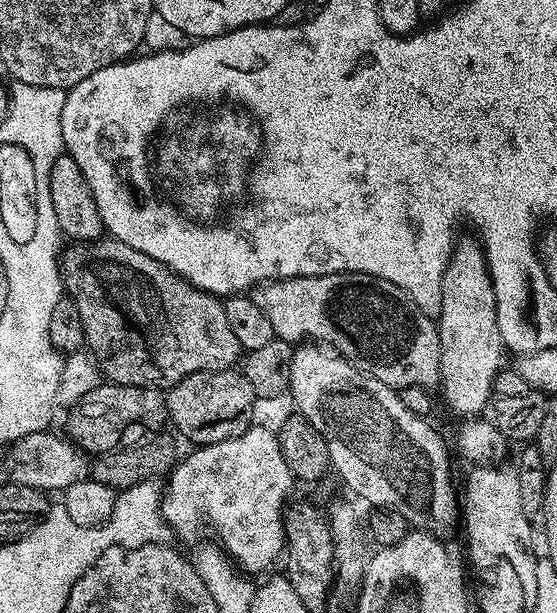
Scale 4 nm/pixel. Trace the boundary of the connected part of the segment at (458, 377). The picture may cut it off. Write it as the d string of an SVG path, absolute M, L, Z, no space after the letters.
M461 240L452 250L452 258L440 276L441 313L438 316L440 335L440 382L438 392L454 412L469 419L483 414L493 400L493 381L502 368L500 360L506 356L504 340L498 331L498 307L494 299L494 283L488 274L488 264L479 240Z

